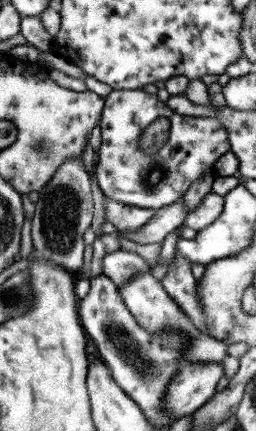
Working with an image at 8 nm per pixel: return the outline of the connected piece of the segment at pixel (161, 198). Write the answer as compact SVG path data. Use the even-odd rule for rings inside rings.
M141 88L111 90L103 97L99 127L101 143L94 168L98 188L105 198L138 208L155 210L172 204L203 172L213 171L213 164L229 150L226 130L218 120L180 116ZM158 118L168 120L169 139L156 152L142 152L138 139Z

